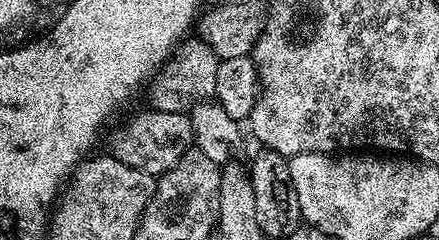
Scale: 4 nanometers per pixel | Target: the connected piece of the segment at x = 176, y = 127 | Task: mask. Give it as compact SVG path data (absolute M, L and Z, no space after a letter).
M153 109L145 110L132 116L123 127L113 128L114 136L110 139L108 151L115 159L124 161L124 165L132 165L132 169L140 169L157 177L175 167L180 157L191 150L195 140L189 114L181 111L164 113Z

